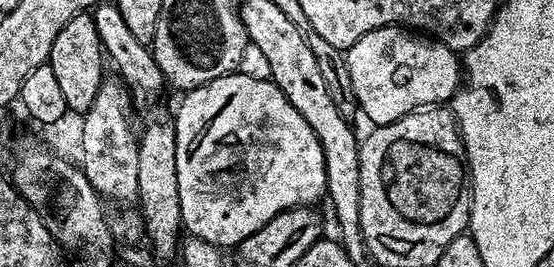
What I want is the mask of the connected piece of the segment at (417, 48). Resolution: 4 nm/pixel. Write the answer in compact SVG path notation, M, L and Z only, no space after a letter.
M398 25L360 37L345 56L357 106L374 125L395 123L412 111L449 104L464 79L463 64L452 48Z

